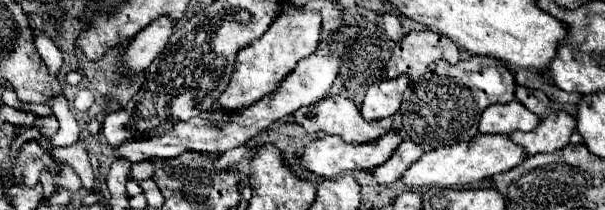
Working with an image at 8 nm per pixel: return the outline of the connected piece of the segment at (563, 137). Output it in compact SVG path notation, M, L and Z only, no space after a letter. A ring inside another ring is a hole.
M551 112L533 132L513 132L509 138L525 150L527 156L539 152L555 152L569 144L575 130L575 118L567 112Z

